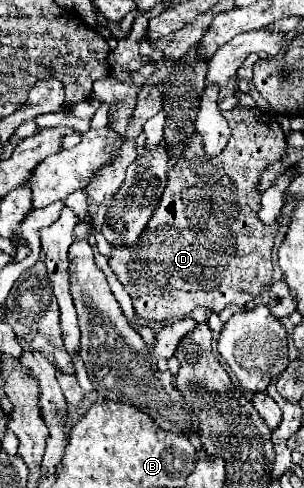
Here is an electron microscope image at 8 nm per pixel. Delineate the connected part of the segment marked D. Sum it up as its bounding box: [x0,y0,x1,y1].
[109,107,287,323]

